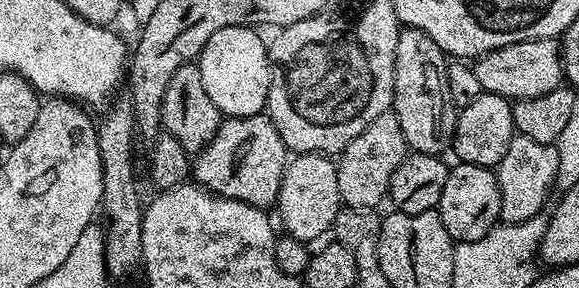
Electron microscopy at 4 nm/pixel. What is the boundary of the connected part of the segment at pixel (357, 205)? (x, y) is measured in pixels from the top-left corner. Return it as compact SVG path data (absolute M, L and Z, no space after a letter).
M391 111L372 119L352 143L342 150L337 158L338 186L343 206L352 209L374 209L381 201L387 200L390 192L392 171L400 167L406 157L408 146L404 139L404 131L400 131L400 123L396 123L396 115Z

